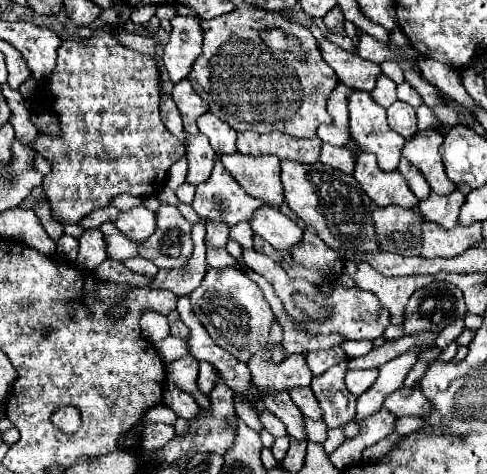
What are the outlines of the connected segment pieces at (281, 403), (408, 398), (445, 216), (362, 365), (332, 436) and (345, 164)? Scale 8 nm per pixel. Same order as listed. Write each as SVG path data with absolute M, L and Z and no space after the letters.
M287 391L281 393L267 393L263 399L265 409L269 409L275 417L279 417L285 427L287 427L287 435L295 441L305 441L307 433L305 433L305 421L303 415L299 411L299 407L291 401Z
M401 387L399 391L391 393L385 399L383 407L389 409L391 413L395 413L397 417L403 417L403 415L423 417L423 415L431 413L431 403L421 393L421 387Z
M461 189L453 191L449 197L437 195L431 191L431 195L423 201L419 201L419 211L427 221L433 221L445 229L451 229L457 225L461 203L465 201L465 195Z
M419 333L419 335L407 335L407 337L399 337L395 341L385 341L385 345L373 349L369 355L363 355L363 357L355 357L355 359L349 359L347 367L349 369L371 369L371 367L381 367L385 365L387 361L395 359L397 355L409 351L411 347L417 345L423 345L423 343L433 343L435 341L435 335L433 333Z
M341 428L329 429L327 441L325 441L323 447L325 447L327 453L333 453L345 439L345 435Z
M325 143L323 149L321 149L319 161L335 167L335 169L347 173L347 175L351 175L353 169L355 169L355 157L353 157L351 149L347 149L347 147L333 147L333 145Z

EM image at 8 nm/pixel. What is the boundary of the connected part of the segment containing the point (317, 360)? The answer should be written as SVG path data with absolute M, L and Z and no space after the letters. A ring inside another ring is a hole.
M337 347L335 349L327 349L327 351L321 349L321 351L309 351L307 353L307 365L313 371L313 375L321 375L329 367L333 367L335 363L341 363L345 359L349 359L349 357L345 355L343 349L337 349Z

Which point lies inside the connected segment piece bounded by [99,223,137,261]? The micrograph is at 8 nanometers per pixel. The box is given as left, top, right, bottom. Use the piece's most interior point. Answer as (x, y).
(119, 247)

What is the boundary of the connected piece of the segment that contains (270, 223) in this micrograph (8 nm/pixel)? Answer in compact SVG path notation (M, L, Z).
M265 205L263 209L259 209L249 223L253 233L261 235L277 251L301 245L303 241L303 229L273 205Z

